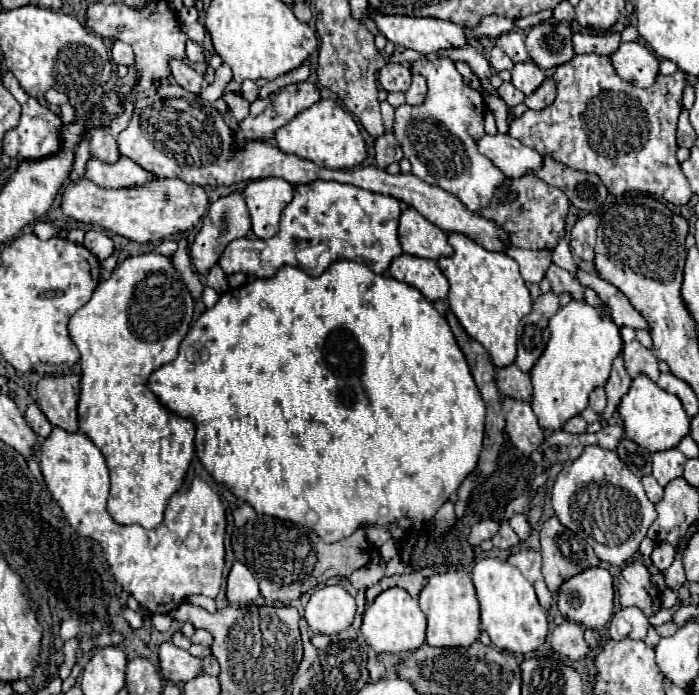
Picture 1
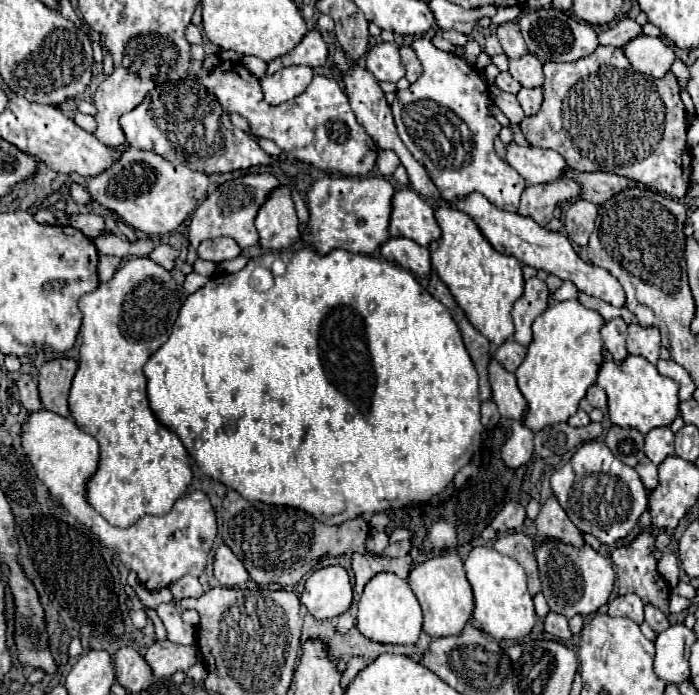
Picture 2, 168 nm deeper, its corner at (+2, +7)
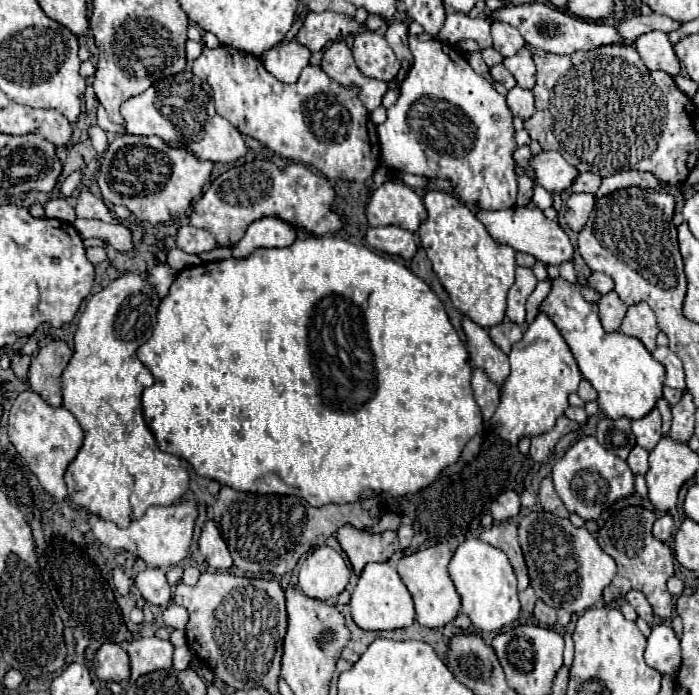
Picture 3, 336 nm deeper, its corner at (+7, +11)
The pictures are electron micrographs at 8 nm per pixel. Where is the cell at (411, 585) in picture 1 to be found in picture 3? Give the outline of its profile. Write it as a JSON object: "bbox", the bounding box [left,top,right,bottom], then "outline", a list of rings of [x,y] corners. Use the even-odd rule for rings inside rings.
{"bbox":[336,524,400,576],"outline":[[[346,524],[336,532],[336,538],[346,552],[356,576],[360,576],[368,562],[388,562],[394,552],[400,550],[396,532],[382,532],[380,536],[374,536],[366,530],[356,530],[354,526]]]}

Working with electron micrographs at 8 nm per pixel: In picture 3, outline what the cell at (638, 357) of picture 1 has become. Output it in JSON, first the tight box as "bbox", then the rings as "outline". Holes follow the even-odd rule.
{"bbox":[620,302,660,352],"outline":[[[642,302],[642,304],[634,304],[628,308],[620,332],[626,336],[638,338],[646,346],[648,352],[654,352],[656,336],[658,336],[660,328],[656,324],[656,316],[650,310],[650,306],[646,302]]]}

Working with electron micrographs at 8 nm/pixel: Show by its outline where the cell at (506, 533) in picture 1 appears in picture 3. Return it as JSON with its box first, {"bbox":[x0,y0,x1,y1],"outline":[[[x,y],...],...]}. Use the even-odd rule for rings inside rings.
{"bbox":[490,492,520,522],"outline":[[[504,492],[490,506],[490,514],[498,522],[504,522],[504,520],[518,516],[518,512],[520,512],[520,498],[516,492]]]}

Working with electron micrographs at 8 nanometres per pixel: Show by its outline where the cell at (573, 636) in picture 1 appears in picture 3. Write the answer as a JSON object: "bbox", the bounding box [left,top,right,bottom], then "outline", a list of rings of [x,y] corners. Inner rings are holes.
{"bbox":[534,600,556,628],"outline":[[[538,600],[536,608],[534,608],[534,618],[540,622],[540,626],[552,628],[556,624],[556,610],[546,606],[542,600]]]}

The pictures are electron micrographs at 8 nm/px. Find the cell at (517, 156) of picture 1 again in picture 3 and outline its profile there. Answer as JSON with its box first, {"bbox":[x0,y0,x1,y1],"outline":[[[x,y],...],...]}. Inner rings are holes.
{"bbox":[530,150,578,194],"outline":[[[542,150],[540,154],[532,156],[530,166],[534,172],[534,182],[552,194],[560,194],[562,190],[570,188],[574,176],[578,176],[578,170],[572,168],[560,152]]]}

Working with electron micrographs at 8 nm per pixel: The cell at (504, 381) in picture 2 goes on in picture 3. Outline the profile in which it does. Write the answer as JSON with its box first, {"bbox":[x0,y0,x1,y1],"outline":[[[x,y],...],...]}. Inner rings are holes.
{"bbox":[462,318,510,388],"outline":[[[464,318],[462,326],[468,336],[468,352],[472,362],[482,368],[498,388],[502,388],[510,374],[508,356],[490,340],[488,332],[474,324],[470,318]]]}

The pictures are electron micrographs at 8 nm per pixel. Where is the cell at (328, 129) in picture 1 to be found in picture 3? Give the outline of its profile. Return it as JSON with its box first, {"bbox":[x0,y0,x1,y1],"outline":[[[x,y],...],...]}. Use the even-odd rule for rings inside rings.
{"bbox":[192,46,380,182],"outline":[[[218,46],[212,50],[202,50],[192,70],[198,78],[210,84],[214,92],[216,110],[222,118],[226,118],[240,132],[256,138],[258,142],[262,142],[264,146],[268,146],[282,158],[290,162],[314,166],[328,180],[342,178],[342,180],[364,182],[374,174],[380,160],[376,126],[370,120],[366,108],[362,108],[362,102],[358,100],[356,90],[342,88],[342,84],[334,82],[320,66],[306,66],[296,84],[282,84],[266,72],[258,56],[252,56],[248,52],[242,52],[230,46]]]}

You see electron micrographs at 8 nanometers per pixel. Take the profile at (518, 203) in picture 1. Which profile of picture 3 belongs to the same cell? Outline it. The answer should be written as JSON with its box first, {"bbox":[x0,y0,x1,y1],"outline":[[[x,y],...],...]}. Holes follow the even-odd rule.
{"bbox":[568,172,600,194],"outline":[[[580,172],[568,190],[570,192],[592,192],[594,194],[598,190],[598,184],[600,184],[600,176],[594,176],[592,172]]]}

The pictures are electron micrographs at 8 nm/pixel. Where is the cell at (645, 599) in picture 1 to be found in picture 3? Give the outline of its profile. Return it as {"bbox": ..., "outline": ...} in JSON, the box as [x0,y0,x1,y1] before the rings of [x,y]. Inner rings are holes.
{"bbox":[598,506,674,620],"outline":[[[630,506],[630,508],[614,512],[612,518],[606,520],[604,528],[598,532],[600,548],[610,558],[614,558],[614,562],[618,566],[616,578],[604,590],[604,600],[612,602],[616,598],[616,594],[626,594],[628,590],[640,590],[652,604],[654,614],[658,618],[666,620],[674,612],[674,598],[666,588],[668,578],[674,574],[674,564],[672,564],[670,548],[664,542],[654,540],[654,536],[652,536],[654,520],[656,520],[656,516],[652,510]]]}

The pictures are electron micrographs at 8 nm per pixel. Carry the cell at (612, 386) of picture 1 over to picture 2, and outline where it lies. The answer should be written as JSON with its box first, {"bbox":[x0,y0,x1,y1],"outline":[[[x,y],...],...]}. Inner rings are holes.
{"bbox":[601,318,627,360],"outline":[[[613,318],[605,322],[601,328],[601,338],[613,360],[623,360],[627,356],[627,348],[625,348],[627,324],[623,318]]]}

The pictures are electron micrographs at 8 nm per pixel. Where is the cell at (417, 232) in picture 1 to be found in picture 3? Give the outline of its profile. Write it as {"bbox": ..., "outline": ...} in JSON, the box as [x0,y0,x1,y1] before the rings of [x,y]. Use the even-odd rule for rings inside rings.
{"bbox":[366,180,428,232],"outline":[[[388,180],[378,190],[372,192],[366,218],[370,226],[400,226],[404,230],[416,232],[422,222],[426,222],[428,212],[422,198],[406,184]]]}

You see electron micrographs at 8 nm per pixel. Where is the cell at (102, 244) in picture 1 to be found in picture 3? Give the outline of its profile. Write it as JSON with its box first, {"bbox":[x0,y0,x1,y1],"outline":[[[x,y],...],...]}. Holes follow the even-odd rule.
{"bbox":[44,198,76,222],"outline":[[[54,198],[50,202],[44,204],[46,216],[48,218],[58,218],[62,222],[74,222],[76,220],[76,210],[70,206],[70,202],[66,198]]]}

